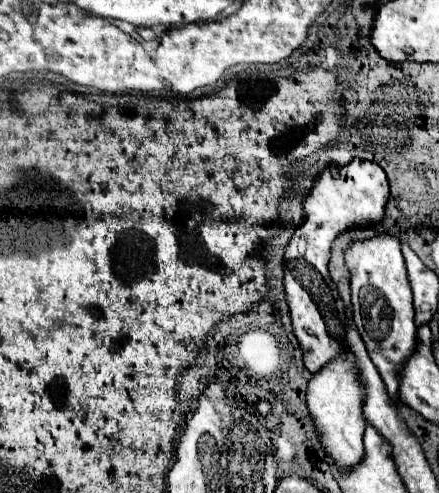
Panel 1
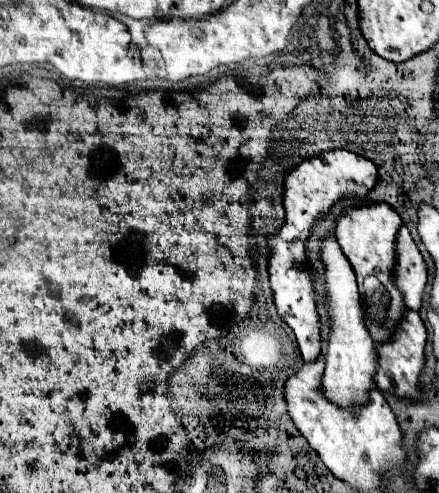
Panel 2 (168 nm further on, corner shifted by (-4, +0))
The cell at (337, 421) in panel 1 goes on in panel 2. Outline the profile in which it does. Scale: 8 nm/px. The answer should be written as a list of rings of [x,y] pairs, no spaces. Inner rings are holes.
[[[333,232],[323,236],[319,256],[325,266],[325,302],[327,302],[327,314],[331,320],[329,346],[325,354],[327,366],[323,374],[323,390],[325,390],[325,396],[341,408],[363,406],[367,402],[369,390],[375,388],[373,376],[377,370],[377,360],[375,360],[373,338],[369,336],[369,330],[365,328],[365,322],[363,322],[363,310],[361,310],[355,272]]]

